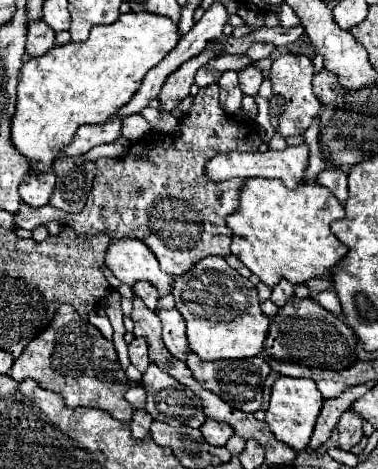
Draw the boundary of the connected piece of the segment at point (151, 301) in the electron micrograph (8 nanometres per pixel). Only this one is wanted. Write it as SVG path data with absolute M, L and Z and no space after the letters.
M139 281L139 285L135 285L135 287L133 287L133 291L135 291L135 295L145 303L145 307L147 307L147 309L155 311L159 295L157 295L157 291L155 291L155 287L153 287L151 283L147 283L147 281Z

